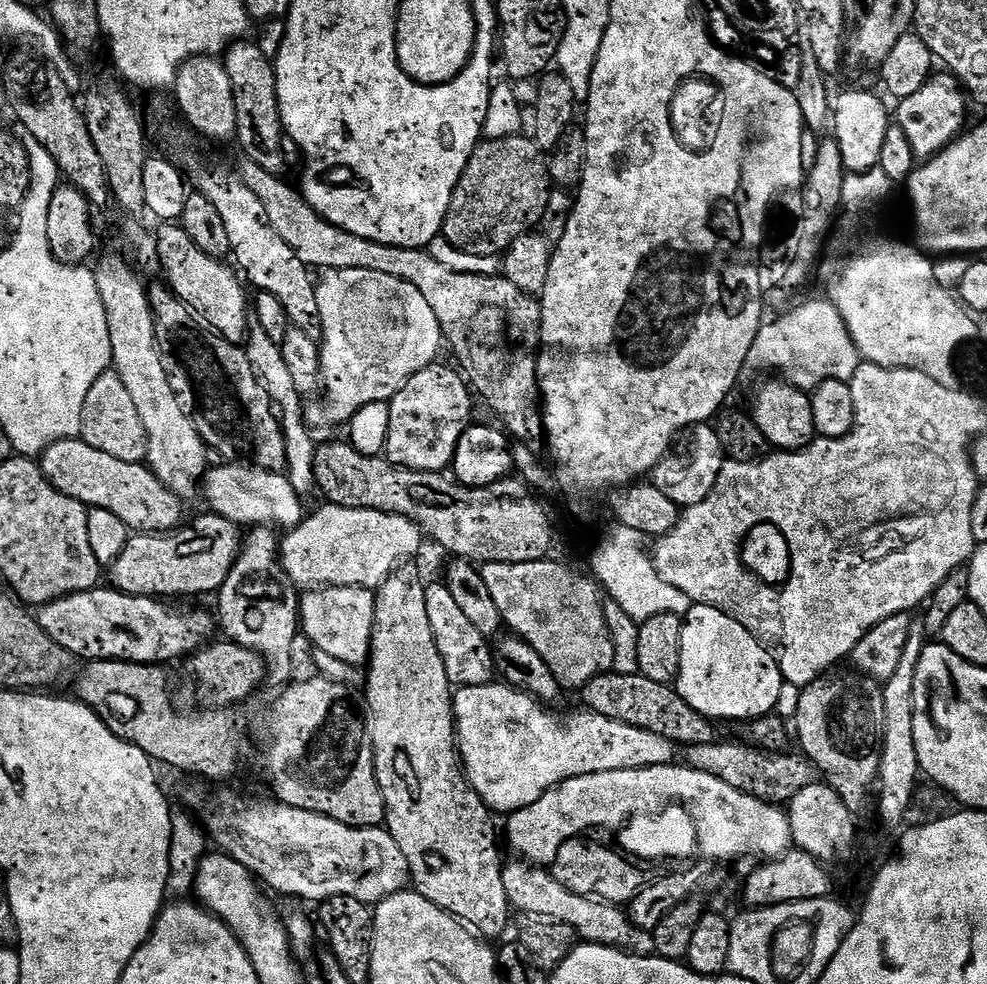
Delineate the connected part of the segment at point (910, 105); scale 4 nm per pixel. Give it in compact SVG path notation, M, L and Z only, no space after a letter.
M933 74L910 98L899 101L900 109L894 112L895 119L906 130L906 138L910 138L912 152L917 161L923 162L936 156L947 144L960 135L964 124L964 100L966 92L959 80L951 74Z

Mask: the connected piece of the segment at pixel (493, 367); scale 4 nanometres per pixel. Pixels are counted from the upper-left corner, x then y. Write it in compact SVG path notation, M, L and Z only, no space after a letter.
M243 159L240 168L238 167L238 175L243 178L243 181L246 182L246 186L250 187L250 190L258 198L258 202L262 203L262 206L265 207L265 213L267 221L270 222L272 230L277 231L279 235L287 243L289 243L290 248L294 249L295 254L298 255L298 258L302 259L302 262L309 267L309 269L317 270L346 270L346 269L360 269L360 270L373 270L377 271L380 274L387 274L390 277L400 277L403 281L408 281L416 289L421 290L422 296L429 303L431 310L434 312L434 316L439 319L440 331L445 343L450 344L458 362L457 365L461 368L472 368L473 372L476 373L476 384L478 390L476 389L477 395L482 396L483 400L488 404L489 408L499 416L499 418L504 422L503 427L519 441L532 442L534 438L541 439L543 437L543 415L540 407L539 399L539 380L536 378L536 361L538 356L539 349L539 340L540 340L540 309L539 305L536 303L535 297L530 295L527 292L521 291L520 288L514 286L513 283L505 279L501 275L482 275L476 273L460 273L458 271L452 271L444 264L438 262L428 250L418 249L418 248L404 248L404 247L392 247L389 244L376 243L373 240L367 240L366 238L358 238L357 235L352 235L348 231L343 231L341 228L336 228L333 224L322 219L312 207L304 200L303 195L296 189L296 191L288 186L285 182L285 179L278 177L276 175L270 174L269 171L264 170L253 160Z

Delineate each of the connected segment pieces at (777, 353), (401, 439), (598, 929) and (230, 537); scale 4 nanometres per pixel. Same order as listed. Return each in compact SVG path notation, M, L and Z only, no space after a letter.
M831 299L808 300L798 305L793 312L777 320L770 320L761 323L760 332L750 346L747 363L749 369L775 374L801 390L815 390L825 380L851 381L862 363L850 330Z
M434 362L428 368L424 368L418 374L414 374L403 384L396 395L392 397L389 408L389 430L385 440L384 452L386 459L391 464L397 464L399 468L409 468L419 472L443 473L452 463L456 453L458 442L462 434L473 423L472 398L473 393L468 393L461 373L455 367L447 368L441 362Z
M513 861L508 862L503 870L503 885L509 907L513 911L518 910L534 920L571 925L577 937L585 943L621 948L631 951L633 956L655 955L656 947L651 932L634 927L621 907L593 897L576 895L566 890L547 869L527 861Z
M207 515L198 517L189 528L181 526L171 532L129 535L128 544L122 550L122 554L118 554L116 561L107 569L106 576L112 579L109 580L111 587L128 596L151 596L153 598L204 596L207 592L219 593L240 553L242 528L241 525L221 516Z

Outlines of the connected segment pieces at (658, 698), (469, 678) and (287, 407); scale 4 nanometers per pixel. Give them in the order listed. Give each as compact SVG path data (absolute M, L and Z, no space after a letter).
M613 670L611 672L601 672L587 686L582 689L584 696L583 707L590 712L602 714L602 718L610 718L614 722L622 722L626 726L634 726L646 730L650 734L658 734L662 738L671 740L673 745L687 746L689 744L713 744L718 739L716 732L717 725L708 717L698 714L698 710L694 710L694 706L690 706L676 692L672 684L663 684L662 682L654 682L650 678L633 674L627 676L624 672Z
M429 583L426 587L426 618L430 618L430 630L434 634L434 642L438 646L438 654L442 658L442 666L446 666L448 681L454 686L482 686L493 683L496 676L496 663L492 661L493 645L489 637L484 636L466 618L466 613L454 602L447 584Z
M258 326L249 327L246 332L247 338L246 351L250 358L250 366L254 366L256 377L264 383L266 394L270 394L272 399L272 407L276 409L280 417L280 429L284 431L284 449L288 459L286 469L288 481L290 486L294 486L296 492L307 494L308 491L316 488L314 458L316 457L317 441L312 440L307 426L304 425L304 408L300 405L302 394L298 390L298 386L294 386L294 377L290 375L290 370L286 366L286 358L282 358L279 344L269 338L266 330L262 330Z

